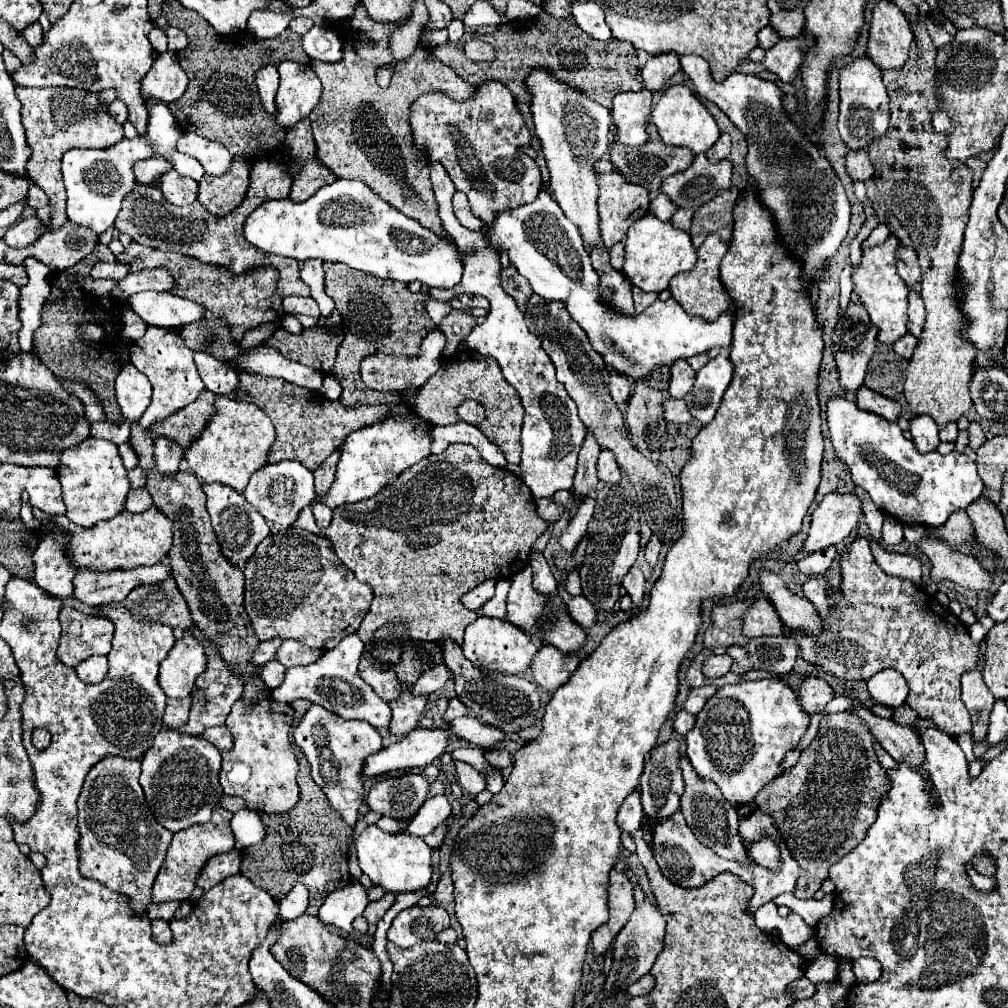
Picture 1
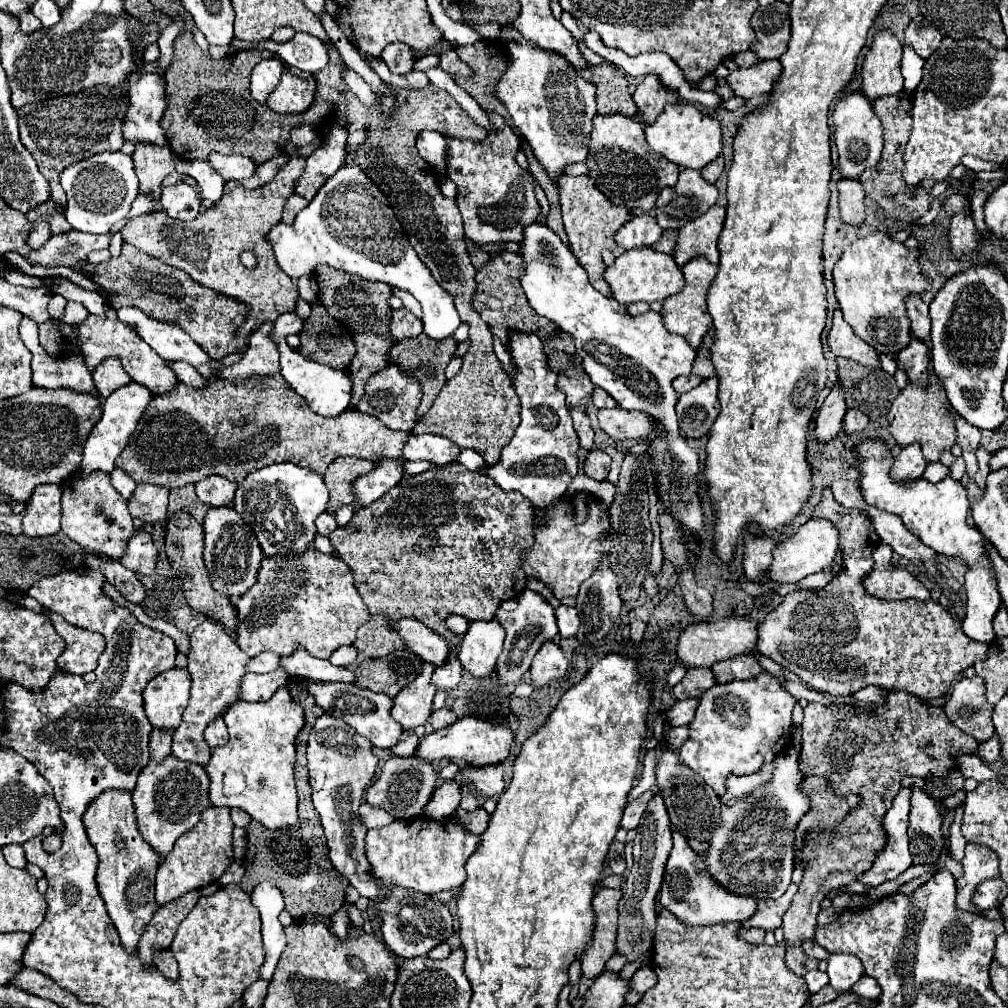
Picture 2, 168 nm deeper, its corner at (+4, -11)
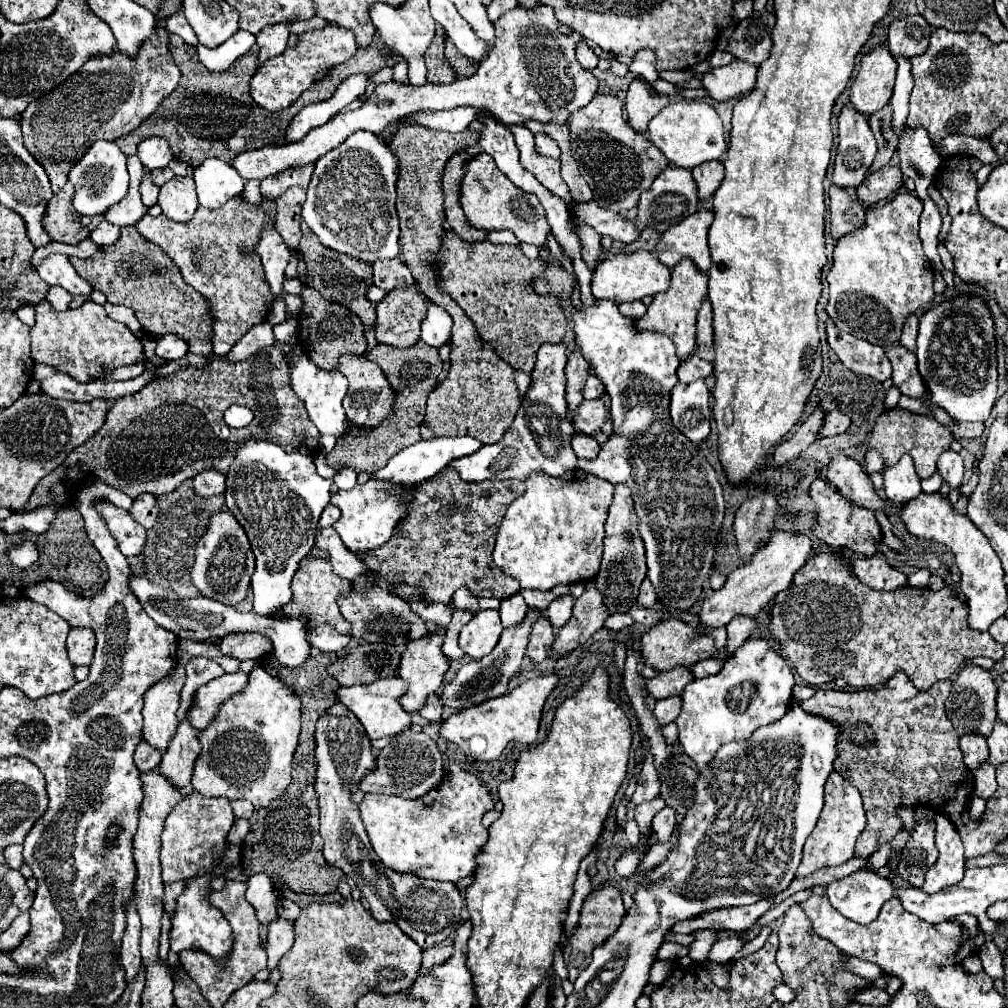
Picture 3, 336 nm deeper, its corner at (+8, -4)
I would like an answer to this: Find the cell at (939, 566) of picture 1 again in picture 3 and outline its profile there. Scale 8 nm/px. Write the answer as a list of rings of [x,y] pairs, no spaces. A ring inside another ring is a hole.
[[[834,453],[832,461],[826,467],[828,481],[836,487],[836,491],[852,505],[870,509],[870,511],[884,511],[886,501],[874,491],[870,477],[862,471],[860,463],[844,453]]]

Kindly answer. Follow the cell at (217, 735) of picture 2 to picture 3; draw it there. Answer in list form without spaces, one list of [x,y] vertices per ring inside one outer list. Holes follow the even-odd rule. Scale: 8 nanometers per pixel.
[[[240,669],[236,673],[226,673],[202,685],[194,693],[194,705],[190,709],[192,727],[196,727],[198,731],[204,731],[204,727],[208,727],[214,721],[224,701],[230,699],[230,695],[240,693],[246,685],[248,685],[248,675]]]

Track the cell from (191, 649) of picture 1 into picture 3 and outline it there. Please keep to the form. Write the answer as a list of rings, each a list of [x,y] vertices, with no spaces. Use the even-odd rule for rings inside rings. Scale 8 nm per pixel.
[[[176,665],[162,681],[156,681],[154,687],[144,693],[144,739],[162,751],[168,747],[178,725],[176,711],[180,707],[184,681],[186,671],[182,665]]]

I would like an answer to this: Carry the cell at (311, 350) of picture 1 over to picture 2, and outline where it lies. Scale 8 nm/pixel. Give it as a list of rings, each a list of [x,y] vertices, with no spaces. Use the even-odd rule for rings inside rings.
[[[312,304],[312,314],[304,322],[298,350],[330,368],[348,368],[356,354],[352,334],[318,304]]]

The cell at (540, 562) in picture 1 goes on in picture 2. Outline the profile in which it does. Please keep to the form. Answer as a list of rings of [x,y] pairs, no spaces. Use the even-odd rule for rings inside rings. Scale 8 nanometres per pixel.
[[[530,590],[520,594],[518,608],[512,612],[506,612],[500,618],[500,622],[506,630],[506,640],[504,640],[504,650],[498,658],[494,676],[496,676],[498,686],[506,686],[512,682],[520,682],[524,672],[528,672],[530,662],[532,662],[534,654],[540,650],[540,646],[558,634],[558,626],[556,626],[556,618],[554,618],[554,608],[548,602],[544,602],[542,596],[538,596]]]

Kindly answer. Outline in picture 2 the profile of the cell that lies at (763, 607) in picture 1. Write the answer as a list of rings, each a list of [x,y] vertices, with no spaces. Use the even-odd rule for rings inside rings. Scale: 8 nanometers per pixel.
[[[726,618],[726,620],[714,620],[714,622],[698,622],[690,624],[686,630],[680,632],[678,644],[676,644],[676,656],[686,668],[704,666],[710,668],[714,662],[734,658],[738,654],[744,654],[746,650],[756,648],[756,620],[746,618]]]

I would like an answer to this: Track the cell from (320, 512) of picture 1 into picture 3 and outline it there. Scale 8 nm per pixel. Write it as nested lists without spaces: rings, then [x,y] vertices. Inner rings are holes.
[[[328,505],[328,507],[322,511],[320,527],[332,527],[332,523],[336,523],[336,519],[340,519],[340,509],[334,507],[334,505]]]

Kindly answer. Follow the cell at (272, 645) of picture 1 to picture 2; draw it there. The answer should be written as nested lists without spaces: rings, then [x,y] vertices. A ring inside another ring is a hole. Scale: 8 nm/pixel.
[[[204,622],[190,634],[190,654],[188,654],[188,672],[192,676],[190,702],[184,710],[182,724],[172,734],[172,756],[184,762],[196,762],[206,766],[210,760],[210,746],[204,740],[204,728],[212,718],[224,714],[228,706],[238,700],[240,678],[246,674],[244,666],[248,662],[248,654],[244,654],[230,634],[218,624]]]

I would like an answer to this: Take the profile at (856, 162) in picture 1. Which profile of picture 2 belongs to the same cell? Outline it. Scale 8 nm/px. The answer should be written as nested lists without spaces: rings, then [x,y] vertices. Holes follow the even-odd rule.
[[[838,180],[838,206],[840,218],[844,224],[860,226],[866,218],[864,206],[864,188],[858,180]]]

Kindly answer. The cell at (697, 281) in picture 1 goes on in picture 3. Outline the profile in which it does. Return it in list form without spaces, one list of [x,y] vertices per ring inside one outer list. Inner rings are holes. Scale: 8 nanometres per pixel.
[[[682,259],[672,269],[672,283],[670,289],[664,293],[658,293],[648,307],[648,313],[636,323],[638,329],[650,329],[650,331],[664,331],[676,345],[676,353],[680,359],[686,359],[696,349],[696,315],[700,309],[700,303],[706,299],[708,293],[708,275],[700,271],[696,265],[690,263],[690,259]]]

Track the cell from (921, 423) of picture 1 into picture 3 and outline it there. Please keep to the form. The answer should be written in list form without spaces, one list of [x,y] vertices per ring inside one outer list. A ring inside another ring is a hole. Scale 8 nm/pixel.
[[[902,455],[900,463],[896,463],[896,467],[884,467],[882,477],[884,477],[886,497],[896,507],[918,497],[922,491],[920,489],[920,477],[916,475],[916,469],[914,469],[910,455]]]

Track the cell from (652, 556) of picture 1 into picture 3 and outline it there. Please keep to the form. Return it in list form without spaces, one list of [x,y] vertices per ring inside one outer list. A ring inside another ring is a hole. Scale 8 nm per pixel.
[[[644,579],[644,583],[640,585],[640,595],[638,595],[638,605],[650,609],[656,603],[656,591],[652,591],[652,583],[648,583],[648,579]]]

